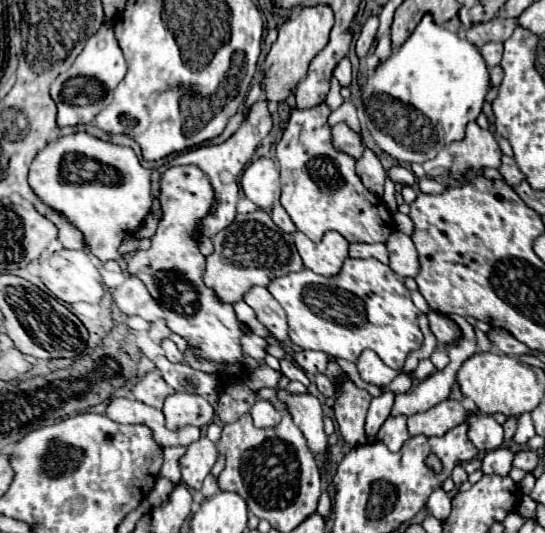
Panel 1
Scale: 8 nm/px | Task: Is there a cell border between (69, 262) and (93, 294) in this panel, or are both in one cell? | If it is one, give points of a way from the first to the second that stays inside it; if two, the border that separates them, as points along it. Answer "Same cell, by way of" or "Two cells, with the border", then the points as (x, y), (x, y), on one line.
Same cell, by way of (78, 278)

